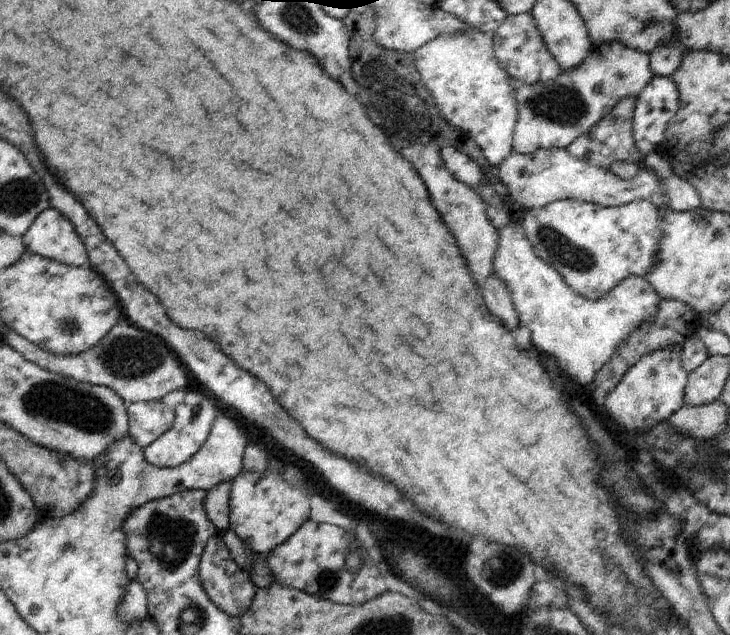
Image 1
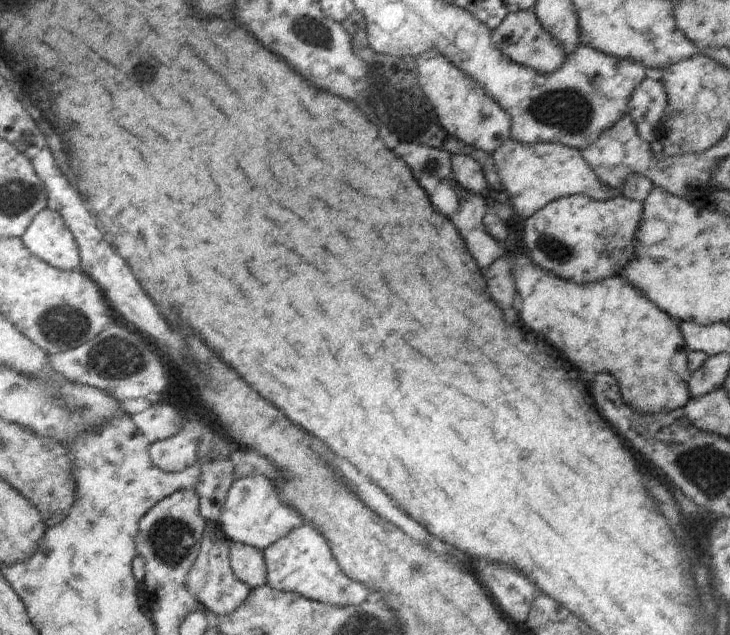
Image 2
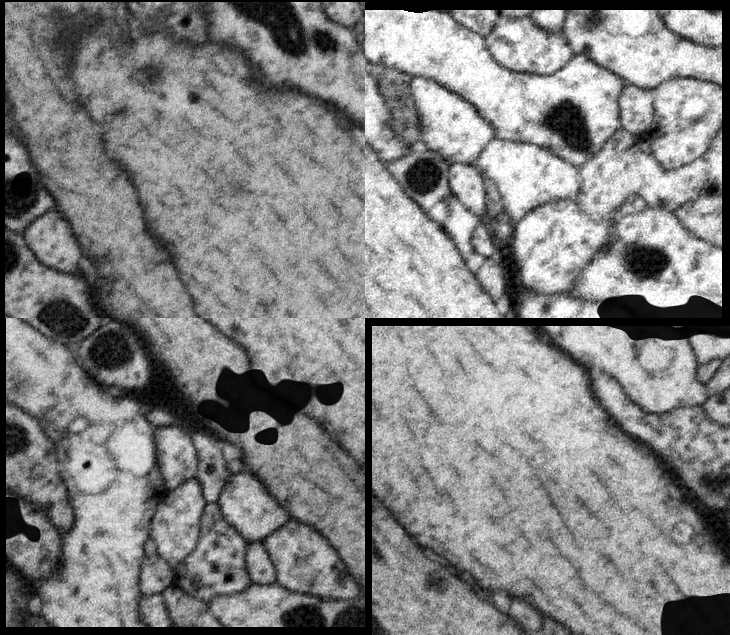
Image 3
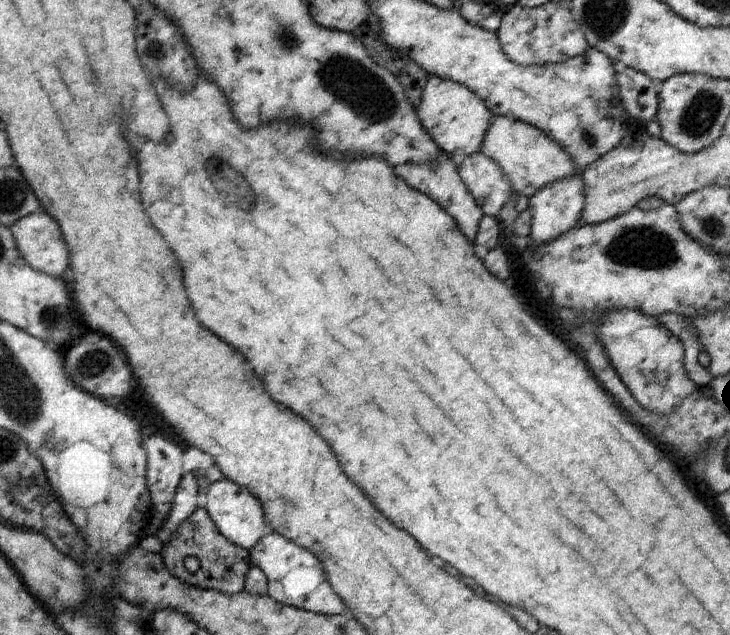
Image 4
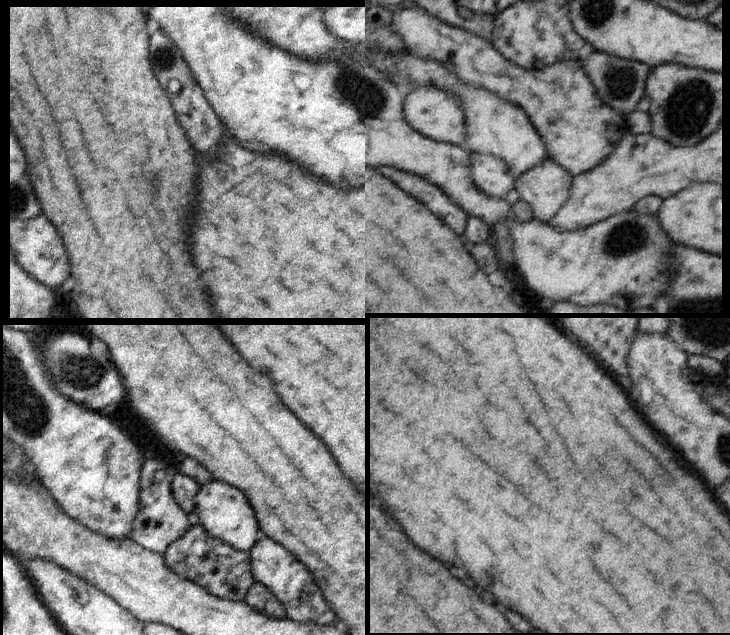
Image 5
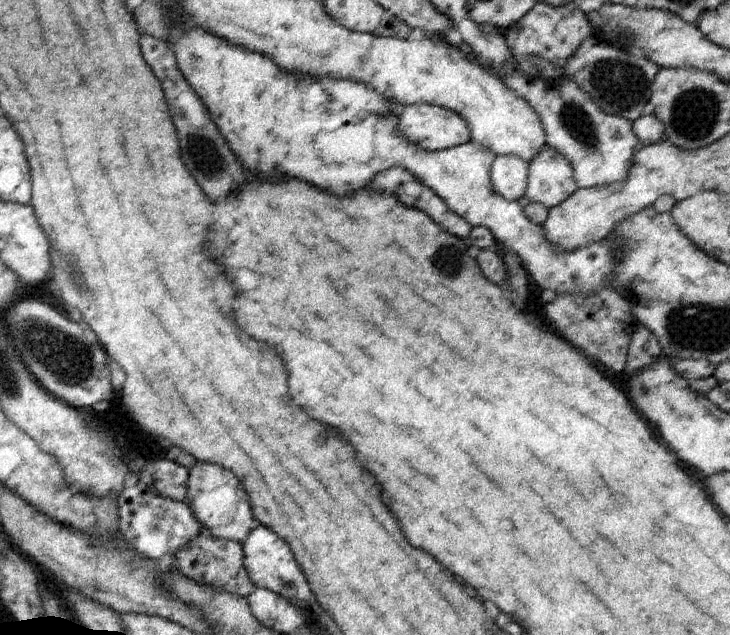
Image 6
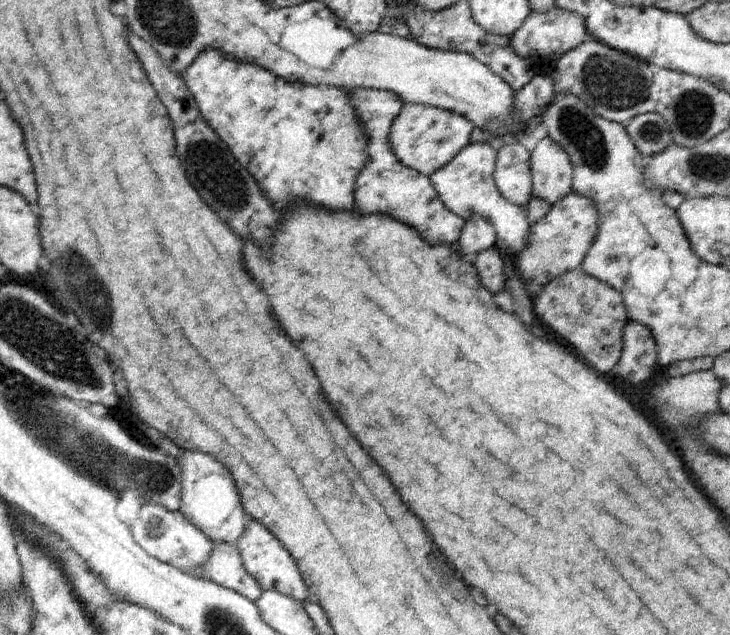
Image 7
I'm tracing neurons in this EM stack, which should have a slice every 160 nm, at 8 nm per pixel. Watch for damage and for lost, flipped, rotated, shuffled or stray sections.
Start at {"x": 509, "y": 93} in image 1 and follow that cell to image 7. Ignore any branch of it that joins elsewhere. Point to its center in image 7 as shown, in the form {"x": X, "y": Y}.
{"x": 422, "y": 138}

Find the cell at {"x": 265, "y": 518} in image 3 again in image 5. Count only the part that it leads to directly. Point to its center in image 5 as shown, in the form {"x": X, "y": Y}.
{"x": 221, "y": 510}

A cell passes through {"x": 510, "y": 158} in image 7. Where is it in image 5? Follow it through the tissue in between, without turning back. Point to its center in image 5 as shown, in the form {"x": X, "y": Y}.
{"x": 491, "y": 176}

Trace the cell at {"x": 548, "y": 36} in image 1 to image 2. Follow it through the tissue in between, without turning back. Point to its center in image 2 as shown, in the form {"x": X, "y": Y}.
{"x": 554, "y": 11}

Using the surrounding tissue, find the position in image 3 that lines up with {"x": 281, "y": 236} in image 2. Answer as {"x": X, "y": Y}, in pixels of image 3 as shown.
{"x": 285, "y": 237}

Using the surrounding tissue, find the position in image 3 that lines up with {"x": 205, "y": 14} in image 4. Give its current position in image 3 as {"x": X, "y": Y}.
{"x": 209, "y": 15}

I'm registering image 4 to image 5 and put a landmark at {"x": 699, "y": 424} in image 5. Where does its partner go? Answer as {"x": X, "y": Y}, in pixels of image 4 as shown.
{"x": 695, "y": 426}

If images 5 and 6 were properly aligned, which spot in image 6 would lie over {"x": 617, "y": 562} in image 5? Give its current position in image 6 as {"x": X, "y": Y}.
{"x": 613, "y": 564}

